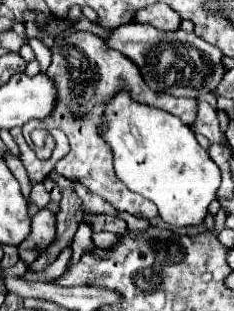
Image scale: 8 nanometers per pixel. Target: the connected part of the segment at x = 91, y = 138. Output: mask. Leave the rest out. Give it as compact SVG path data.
M78 31L62 41L62 47L54 49L52 63L46 71L46 75L56 83L56 111L48 115L48 119L32 119L22 127L24 139L30 143L30 131L32 129L60 129L66 133L70 141L70 153L56 163L56 171L64 175L70 181L78 181L86 185L92 193L104 197L108 203L112 203L118 211L126 211L138 219L154 219L158 217L158 209L154 203L150 203L146 197L140 197L138 193L132 193L124 183L116 177L112 167L112 149L104 143L104 137L100 135L100 123L104 123L104 107L106 99L112 99L118 91L126 89L130 91L130 97L138 103L168 111L182 119L186 125L192 125L196 121L198 101L196 99L184 99L184 97L170 97L166 93L154 93L142 79L138 67L120 55L118 51L104 49L104 39L98 35Z

